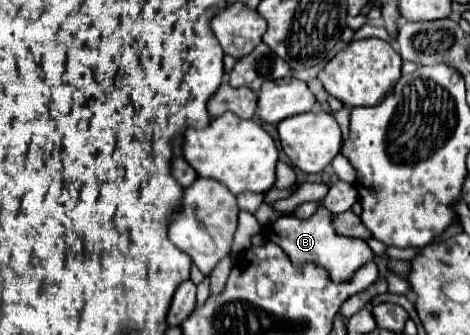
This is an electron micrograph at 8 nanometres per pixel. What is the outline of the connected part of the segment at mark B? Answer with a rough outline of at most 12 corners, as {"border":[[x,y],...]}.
{"border":[[319,206],[307,220],[265,226],[293,266],[317,264],[335,283],[375,258],[365,240],[341,238]]}

